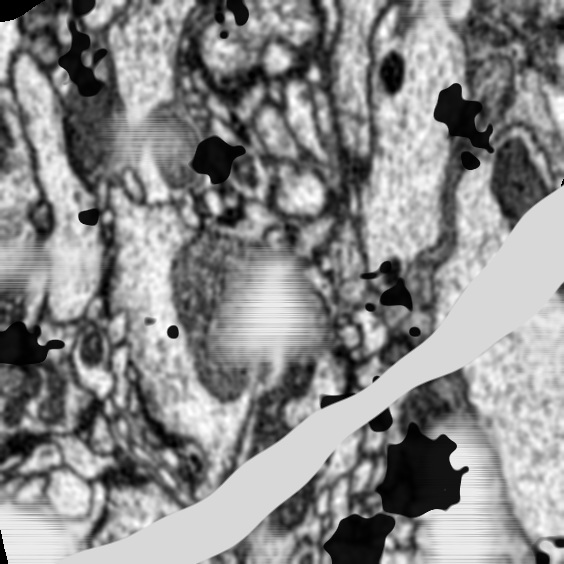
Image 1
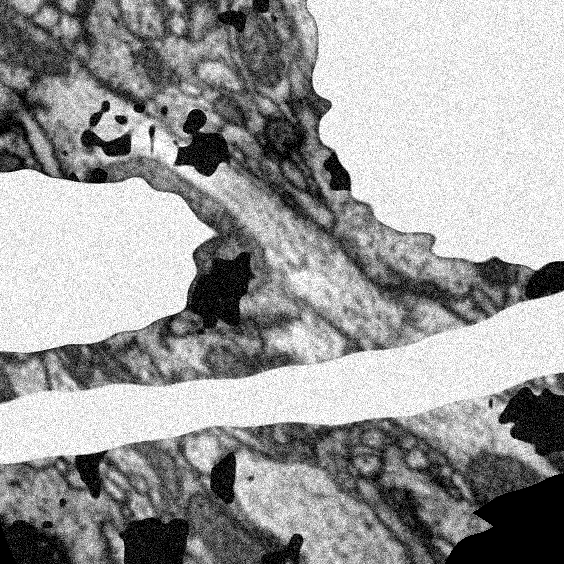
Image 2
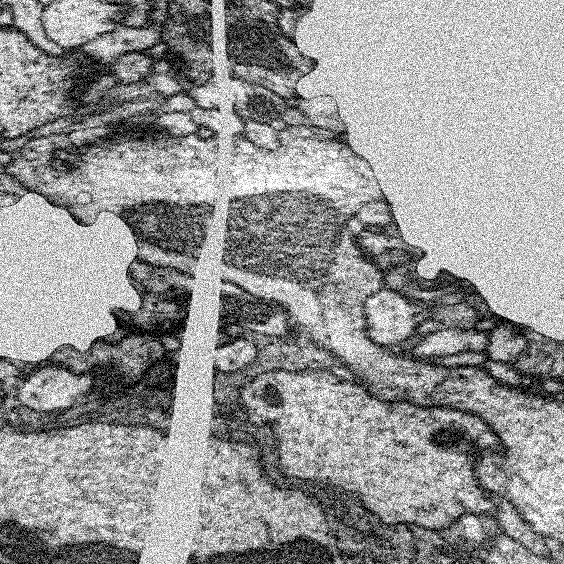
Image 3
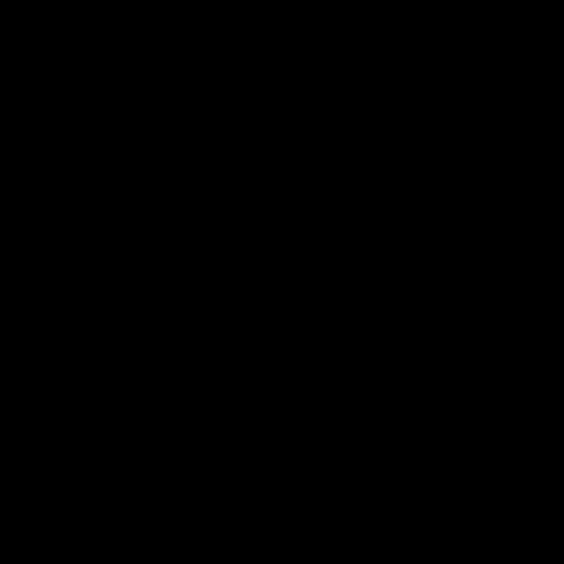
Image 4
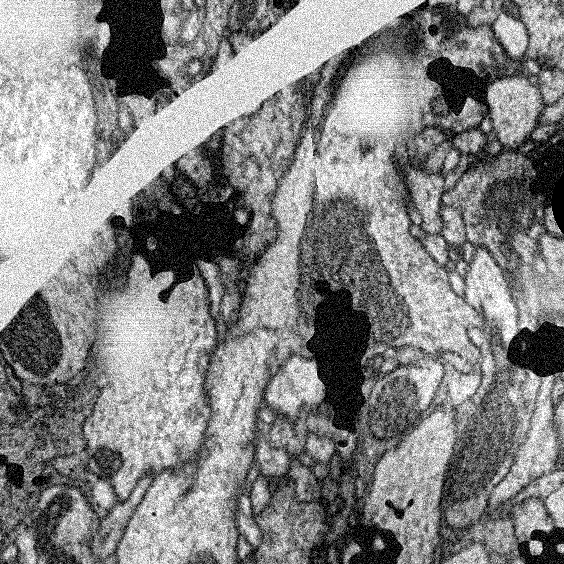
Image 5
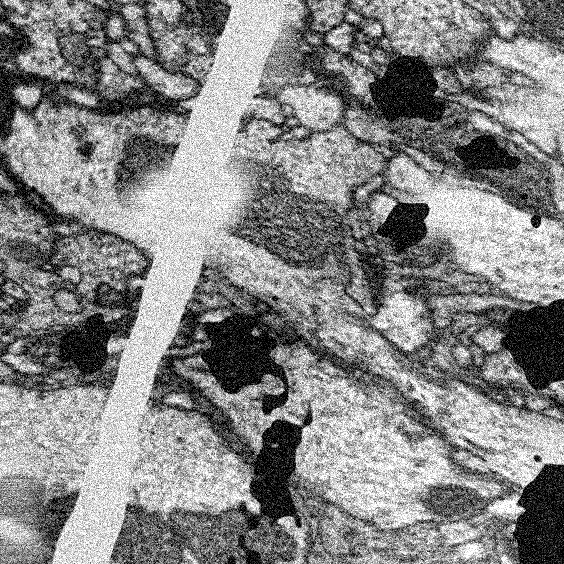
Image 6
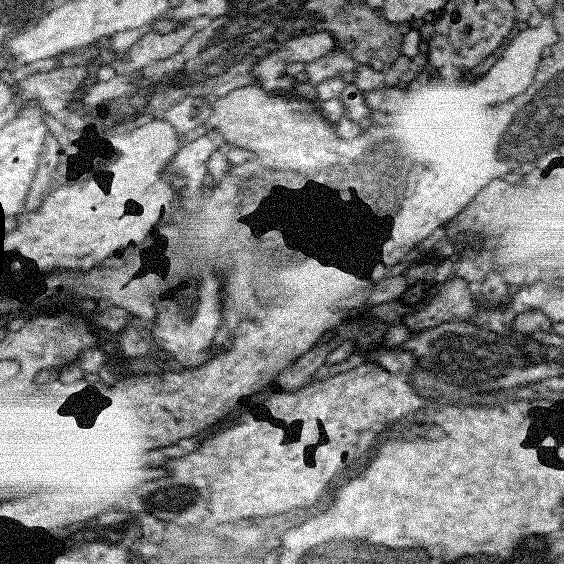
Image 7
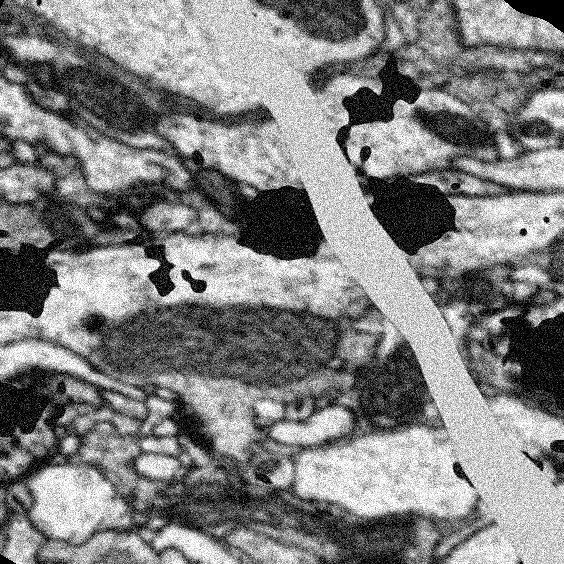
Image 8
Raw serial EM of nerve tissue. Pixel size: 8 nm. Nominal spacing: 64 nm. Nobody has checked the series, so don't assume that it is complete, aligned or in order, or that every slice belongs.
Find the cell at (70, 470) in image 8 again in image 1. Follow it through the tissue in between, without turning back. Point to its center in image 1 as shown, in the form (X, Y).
(70, 497)

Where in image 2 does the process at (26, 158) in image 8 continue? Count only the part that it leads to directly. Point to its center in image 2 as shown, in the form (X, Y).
(176, 23)

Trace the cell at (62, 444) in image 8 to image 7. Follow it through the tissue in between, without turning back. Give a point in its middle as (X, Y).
(412, 45)

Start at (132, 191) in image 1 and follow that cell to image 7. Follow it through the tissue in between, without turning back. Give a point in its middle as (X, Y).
(186, 116)

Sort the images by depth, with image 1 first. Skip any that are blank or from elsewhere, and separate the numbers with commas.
1, 3, 5, 6, 2, 7, 8

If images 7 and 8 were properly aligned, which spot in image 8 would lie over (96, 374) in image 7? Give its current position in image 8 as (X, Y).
(499, 285)

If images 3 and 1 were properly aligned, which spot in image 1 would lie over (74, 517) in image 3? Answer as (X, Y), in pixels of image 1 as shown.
(560, 387)

